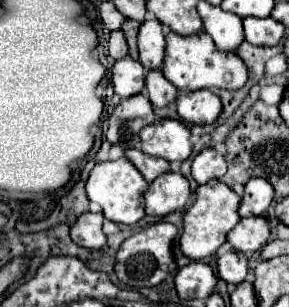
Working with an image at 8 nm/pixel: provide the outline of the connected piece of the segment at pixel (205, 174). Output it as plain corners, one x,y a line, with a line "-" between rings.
204,148
192,160
192,178
198,184
206,184
212,178
222,178
226,174
226,160
214,148

